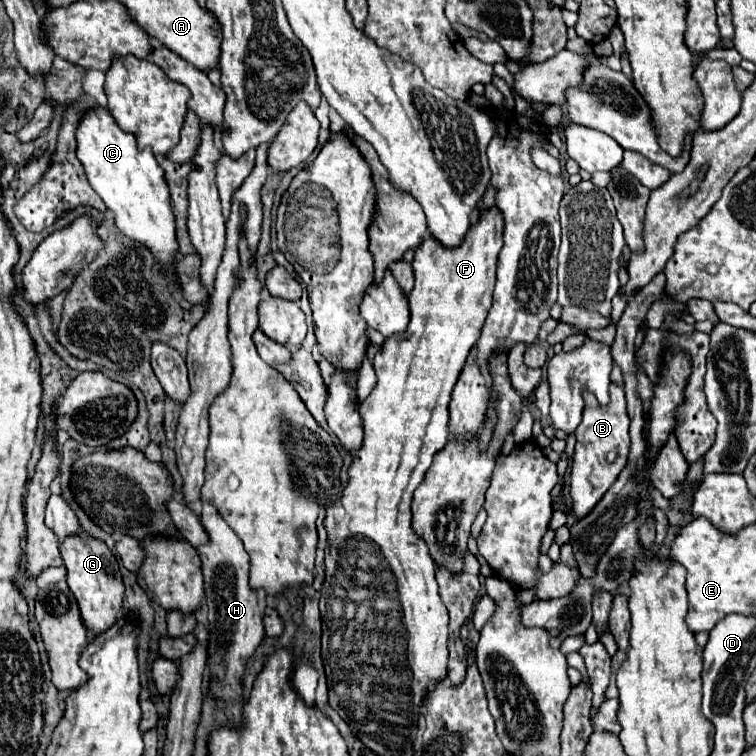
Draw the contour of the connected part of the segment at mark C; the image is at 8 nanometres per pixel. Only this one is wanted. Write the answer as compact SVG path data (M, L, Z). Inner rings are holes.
M98 107L92 109L84 115L84 119L80 121L80 127L76 131L76 139L78 139L78 159L86 169L86 177L92 185L92 189L102 197L102 201L106 203L106 207L114 213L114 221L116 227L130 239L134 239L136 243L142 243L156 259L156 265L170 289L172 295L182 293L182 287L178 285L178 273L174 269L174 265L178 263L178 239L176 239L176 217L172 211L172 203L170 203L170 189L168 183L164 179L164 171L162 167L156 163L154 153L150 149L140 151L136 145L136 137L130 133L124 133L114 117L108 113L106 107Z

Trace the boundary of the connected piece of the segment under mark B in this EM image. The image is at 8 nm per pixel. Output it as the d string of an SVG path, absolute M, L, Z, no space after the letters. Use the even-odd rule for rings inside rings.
M612 383L610 387L610 403L600 407L592 393L584 393L584 415L582 423L576 429L576 453L572 457L572 473L570 473L570 497L572 497L572 515L576 521L584 519L602 499L602 495L612 487L618 479L620 471L626 467L628 451L630 451L630 437L628 437L628 413L626 413L626 399L624 389ZM614 451L616 461L608 463L606 453Z

